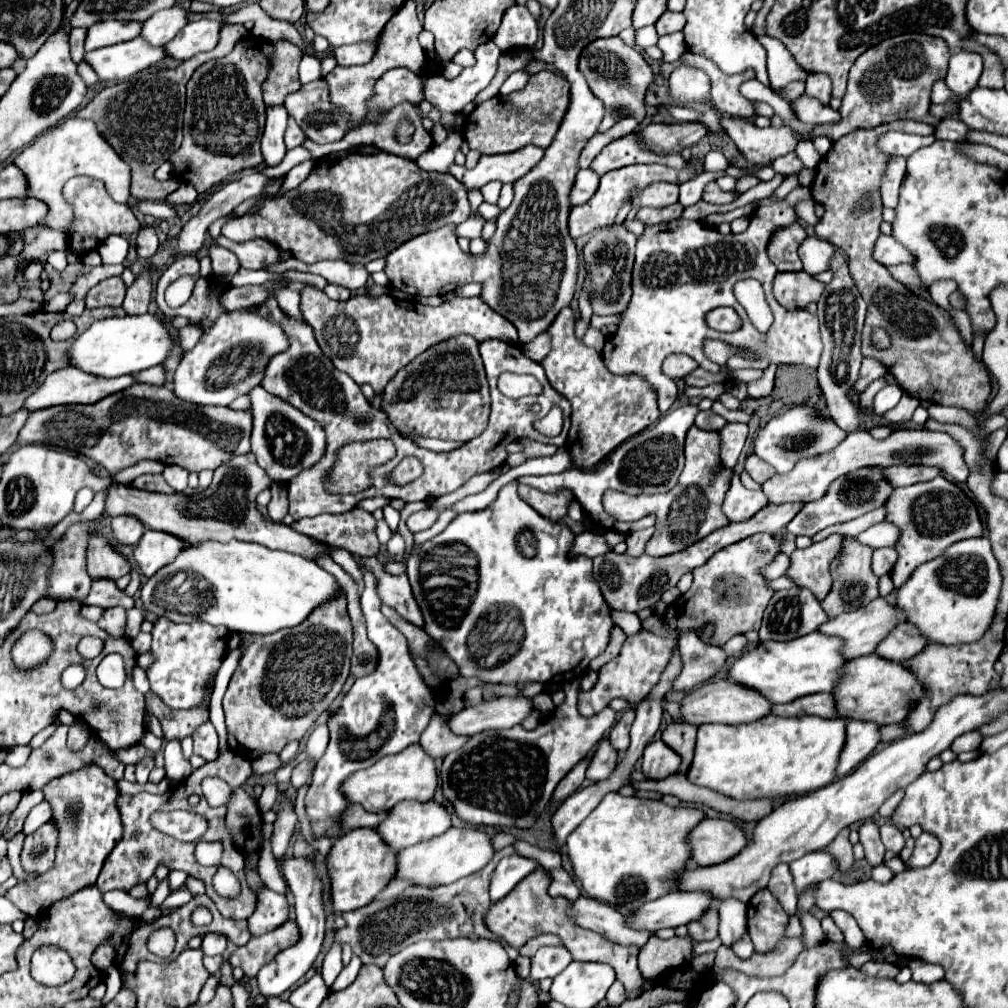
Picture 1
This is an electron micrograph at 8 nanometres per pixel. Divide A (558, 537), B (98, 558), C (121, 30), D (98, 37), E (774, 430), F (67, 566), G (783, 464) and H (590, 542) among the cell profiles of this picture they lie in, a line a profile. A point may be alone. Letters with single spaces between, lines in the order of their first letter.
A
B
C D
E G
F
H

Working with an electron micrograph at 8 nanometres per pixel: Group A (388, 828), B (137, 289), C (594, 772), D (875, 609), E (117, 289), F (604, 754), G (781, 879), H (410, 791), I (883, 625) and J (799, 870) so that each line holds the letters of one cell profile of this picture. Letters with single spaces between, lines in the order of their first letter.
A
B
C F
D I
E
G
H
J

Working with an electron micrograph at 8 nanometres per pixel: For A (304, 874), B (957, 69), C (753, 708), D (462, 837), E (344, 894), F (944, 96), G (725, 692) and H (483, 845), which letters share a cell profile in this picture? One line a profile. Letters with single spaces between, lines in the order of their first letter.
A
B
C G
D H
E
F

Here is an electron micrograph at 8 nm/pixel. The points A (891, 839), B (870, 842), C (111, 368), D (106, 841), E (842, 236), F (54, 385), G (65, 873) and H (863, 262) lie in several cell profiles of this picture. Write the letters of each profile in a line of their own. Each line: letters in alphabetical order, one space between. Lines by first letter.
A
B
C
D G
E H
F

